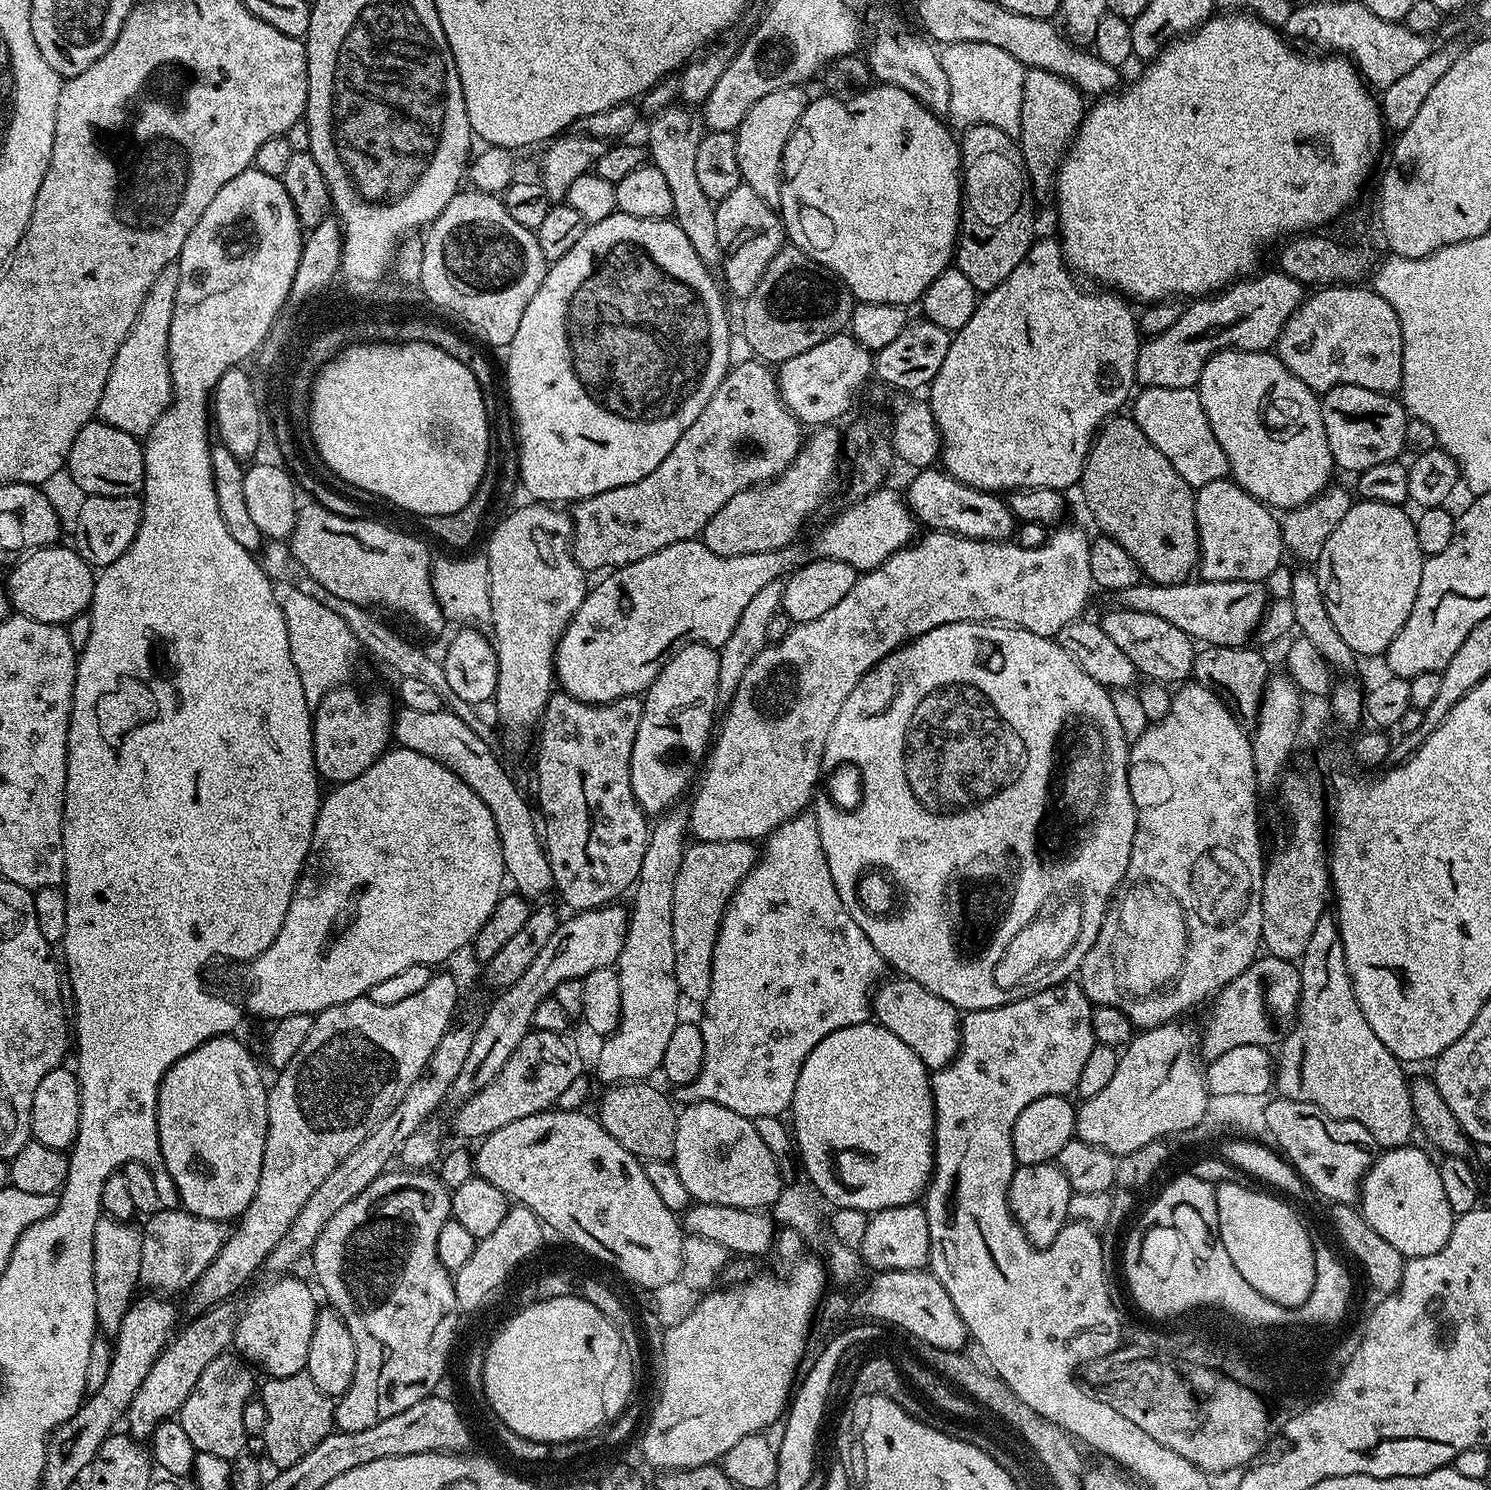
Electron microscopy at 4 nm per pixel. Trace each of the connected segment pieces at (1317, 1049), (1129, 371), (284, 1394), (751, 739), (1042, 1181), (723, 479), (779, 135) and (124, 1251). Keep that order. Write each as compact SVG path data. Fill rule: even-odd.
M1335 915L1318 918L1318 926L1314 926L1314 934L1306 942L1298 967L1300 1007L1296 1023L1278 1044L1280 1056L1278 1052L1274 1060L1275 1091L1283 1099L1304 1100L1334 1118L1366 1126L1381 1149L1405 1147L1412 1132L1417 1131L1410 1102L1410 1080L1404 1077L1405 1065L1382 1046L1358 1006Z
M1037 239L1030 246L1026 258L1022 258L1022 262L1018 262L1018 266L1010 270L1010 278L1006 278L1006 282L1002 282L994 290L983 293L979 297L974 314L970 314L970 322L966 322L966 326L962 326L962 330L958 330L952 336L950 350L946 350L946 358L943 359L938 374L927 389L926 403L940 431L942 447L938 457L939 463L943 471L949 472L954 479L960 480L966 486L997 494L1007 494L1026 488L1068 490L1071 484L1073 487L1080 479L1084 459L1088 456L1088 449L1091 448L1100 425L1109 416L1119 413L1124 403L1124 407L1129 403L1136 384L1136 363L1142 343L1137 313L1135 311L1132 313L1128 309L1129 301L1115 291L1101 291L1101 296L1096 292L1080 292L1079 286L1072 279L1073 273L1064 263L1064 256L1060 252L1059 239Z
M307 1370L264 1381L258 1392L258 1399L266 1406L266 1430L262 1443L273 1469L279 1470L293 1466L334 1431L336 1409L333 1397L314 1386L314 1378L310 1378Z
M1060 526L1049 535L1048 540L1042 546L1024 548L1015 542L1001 542L998 540L975 540L965 536L955 536L952 532L929 531L928 536L921 535L919 539L908 545L906 548L899 548L894 555L886 558L874 570L857 575L854 586L850 586L850 594L838 602L822 618L814 618L814 622L796 624L786 638L775 641L771 646L764 648L754 662L750 662L750 670L746 670L746 675L742 682L738 684L738 690L734 698L726 706L728 712L724 716L724 721L719 721L718 731L714 736L714 743L706 756L706 767L702 772L704 785L696 792L696 797L690 803L688 823L690 832L697 841L706 842L734 842L735 840L746 840L749 842L759 841L761 838L768 837L778 826L782 826L784 820L796 816L799 812L805 811L813 803L817 795L815 784L822 780L822 765L824 762L824 751L826 750L826 738L830 738L830 726L834 726L834 718L838 718L838 710L842 710L842 702L850 698L850 690L858 686L858 682L868 671L882 658L886 658L897 648L903 648L909 640L916 639L917 636L926 634L943 624L957 624L958 622L999 622L1004 626L1014 628L1025 628L1030 630L1030 634L1038 634L1054 638L1060 630L1068 623L1074 623L1085 615L1084 607L1088 604L1088 595L1094 592L1092 575L1090 574L1090 536L1087 536L1080 528L1064 528Z
M1055 1162L1022 1164L1016 1167L1010 1178L1008 1205L1033 1246L1049 1248L1054 1238L1058 1238L1058 1234L1070 1220L1068 1207L1072 1194L1068 1175Z
M747 359L742 361L741 364L733 363L729 367L728 373L724 375L718 386L718 390L714 390L710 402L706 402L702 414L698 414L698 418L685 430L682 438L678 438L674 450L670 450L670 454L666 454L666 458L662 458L662 462L658 462L658 466L653 472L646 474L646 478L642 478L638 482L630 482L626 486L618 486L614 490L606 490L602 494L587 496L586 499L575 501L571 505L572 539L570 547L572 557L578 562L578 566L584 569L585 573L593 574L592 572L598 571L599 568L615 570L627 564L638 562L671 544L677 544L683 540L697 539L703 533L704 527L710 522L710 518L714 518L714 514L718 514L718 510L722 510L722 506L726 506L726 502L730 502L730 498L734 498L734 494L738 494L747 488L763 486L781 476L792 465L794 458L800 453L802 425L799 420L796 420L794 414L784 404L784 400L780 396L780 390L776 387L776 372L767 363L761 362L759 359Z
M800 86L779 88L774 94L766 94L766 98L758 98L750 110L746 110L746 118L736 127L736 145L738 146L738 170L742 183L750 186L762 202L774 209L780 206L780 181L784 171L784 151L790 134L798 126L802 114L807 110L810 96Z
M101 1215L98 1226L94 1226L94 1310L96 1311L96 1323L99 1331L108 1338L115 1337L116 1332L119 1331L120 1327L122 1326L122 1318L126 1318L126 1310L137 1299L138 1291L136 1292L136 1288L139 1289L141 1287L139 1271L142 1268L143 1234L141 1229L137 1227L137 1225L134 1225L135 1223L126 1220L111 1220L109 1216Z

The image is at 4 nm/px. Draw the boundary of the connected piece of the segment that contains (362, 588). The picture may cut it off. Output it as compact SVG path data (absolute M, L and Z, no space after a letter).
M308 504L297 511L290 545L295 558L302 562L311 578L320 582L330 594L360 604L364 609L389 608L405 616L410 623L417 624L424 632L440 632L446 625L444 611L440 609L432 589L434 556L428 553L427 546L418 537L387 528L376 520L355 520L352 516L339 516L320 504Z

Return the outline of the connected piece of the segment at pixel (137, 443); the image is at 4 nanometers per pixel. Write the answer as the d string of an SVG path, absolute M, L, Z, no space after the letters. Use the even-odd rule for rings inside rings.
M94 418L86 426L82 426L82 430L78 430L78 438L74 438L74 442L70 446L66 472L67 475L72 475L72 480L81 488L81 493L90 496L140 496L144 490L144 450L141 441L137 437L126 434L126 430L118 430L118 426L110 426L105 420Z

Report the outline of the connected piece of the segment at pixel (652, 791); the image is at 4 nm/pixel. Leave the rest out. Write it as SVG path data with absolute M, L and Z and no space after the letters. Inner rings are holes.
M686 644L682 648L675 649L672 657L662 666L662 670L654 678L654 682L643 693L644 713L638 722L638 730L634 734L634 746L630 754L630 786L634 790L634 798L640 804L640 809L649 817L656 818L661 814L674 808L681 800L682 792L691 784L692 779L697 779L698 773L702 768L702 761L705 759L706 751L710 746L710 739L714 734L714 720L712 724L712 711L718 708L716 703L716 687L718 686L718 670L720 669L719 651L711 644Z

